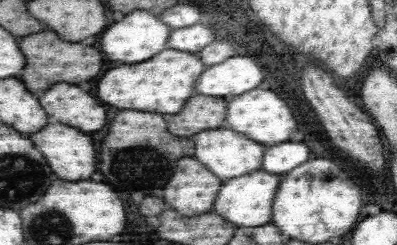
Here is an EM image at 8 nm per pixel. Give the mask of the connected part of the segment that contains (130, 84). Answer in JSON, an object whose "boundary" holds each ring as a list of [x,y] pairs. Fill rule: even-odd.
{"boundary":[[[165,50],[161,56],[145,61],[145,64],[123,64],[111,68],[103,74],[97,84],[97,98],[105,100],[115,108],[131,108],[143,112],[161,112],[161,114],[177,114],[185,106],[185,102],[195,94],[195,82],[199,74],[205,70],[205,63],[199,55],[179,50]]]}

